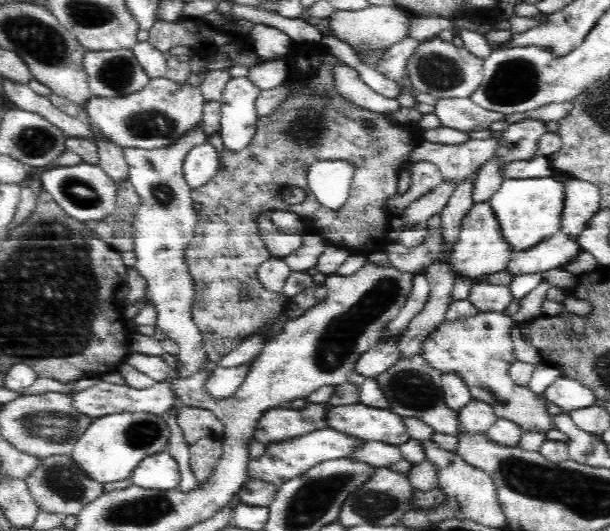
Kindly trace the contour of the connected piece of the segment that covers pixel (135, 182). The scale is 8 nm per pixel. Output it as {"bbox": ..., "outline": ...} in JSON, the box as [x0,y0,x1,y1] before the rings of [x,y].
{"bbox":[123,123,209,378],"outline":[[[198,123],[192,131],[184,133],[170,147],[123,148],[129,165],[127,179],[139,195],[139,204],[131,221],[135,255],[133,267],[147,282],[148,295],[152,298],[152,304],[156,306],[157,326],[179,346],[179,371],[175,373],[177,378],[196,375],[209,359],[203,347],[201,332],[192,320],[195,286],[189,273],[188,262],[184,260],[184,249],[192,241],[198,212],[194,209],[192,189],[186,183],[183,174],[186,154],[192,147],[206,143],[207,140],[201,123]]]}

